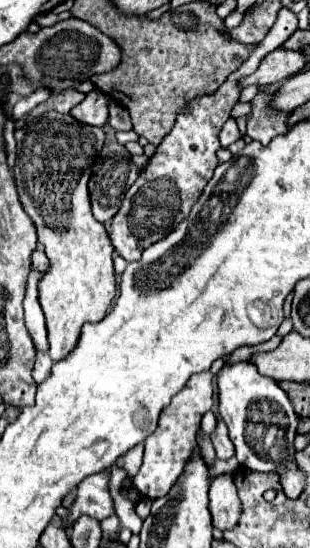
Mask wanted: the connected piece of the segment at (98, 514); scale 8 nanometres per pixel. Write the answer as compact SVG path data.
M103 472L103 474L93 474L93 476L87 476L83 478L79 484L77 484L77 496L75 496L75 502L67 508L69 514L67 514L67 522L63 518L57 518L55 524L61 526L65 532L71 530L71 526L75 524L75 520L79 516L91 516L95 520L103 520L111 514L115 514L113 510L113 500L111 500L111 494L109 494L109 472Z

